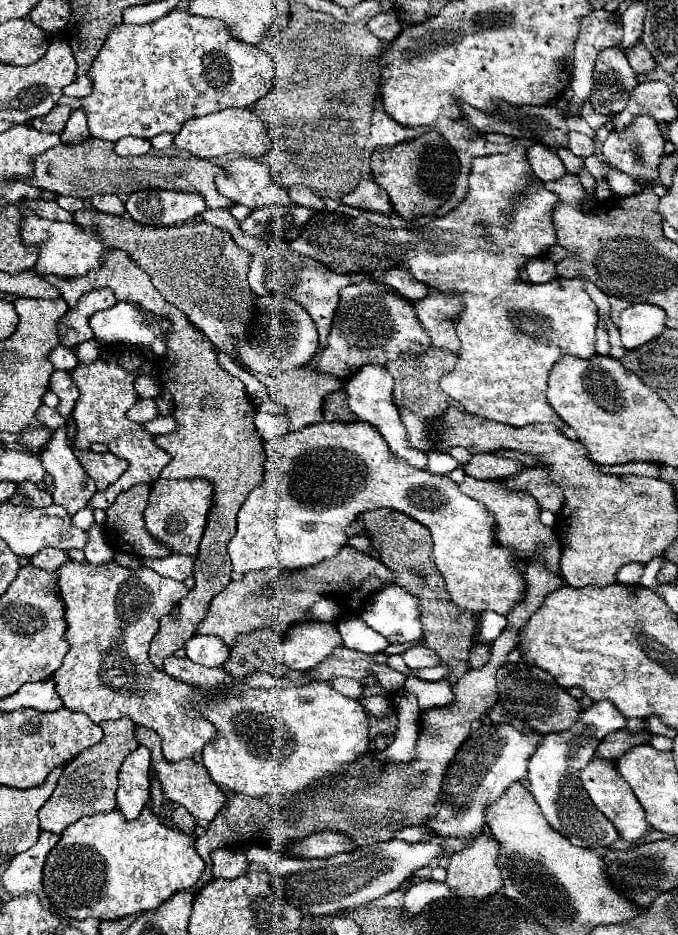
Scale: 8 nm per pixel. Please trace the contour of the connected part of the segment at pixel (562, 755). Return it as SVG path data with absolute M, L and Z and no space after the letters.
M600 700L592 708L584 710L580 722L576 722L572 728L556 734L546 734L544 742L528 762L528 782L534 800L542 808L542 814L548 820L548 824L556 832L566 836L574 846L590 850L608 848L612 842L620 838L614 824L592 804L588 794L584 792L578 778L578 768L584 768L588 764L588 760L594 756L596 746L606 734L620 730L622 726L622 712L610 700Z

